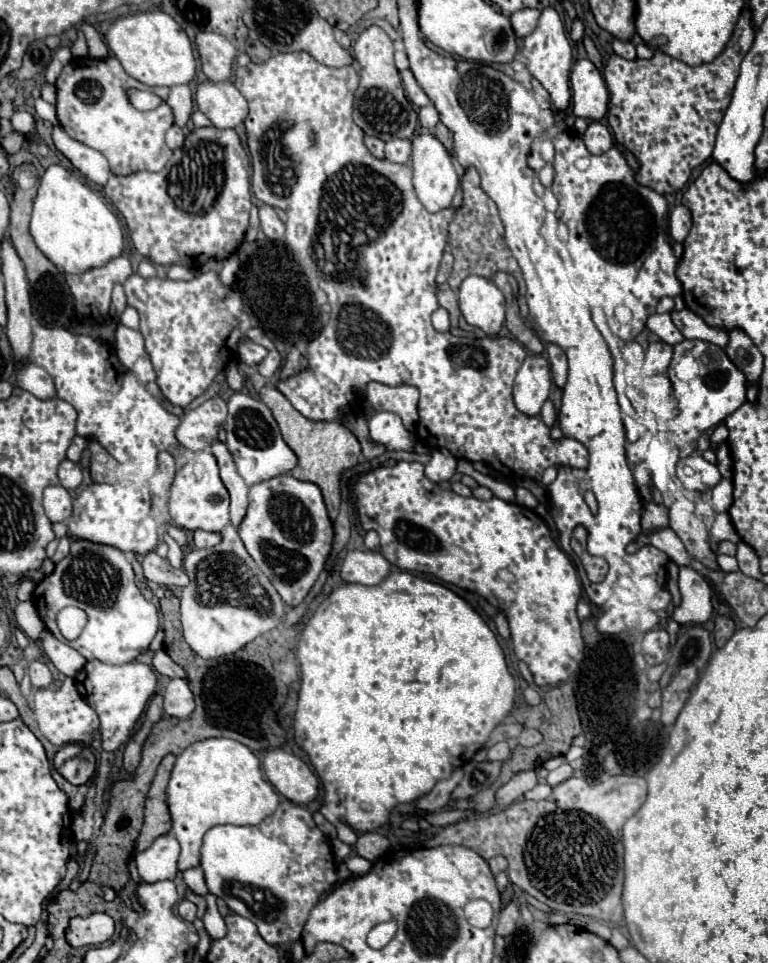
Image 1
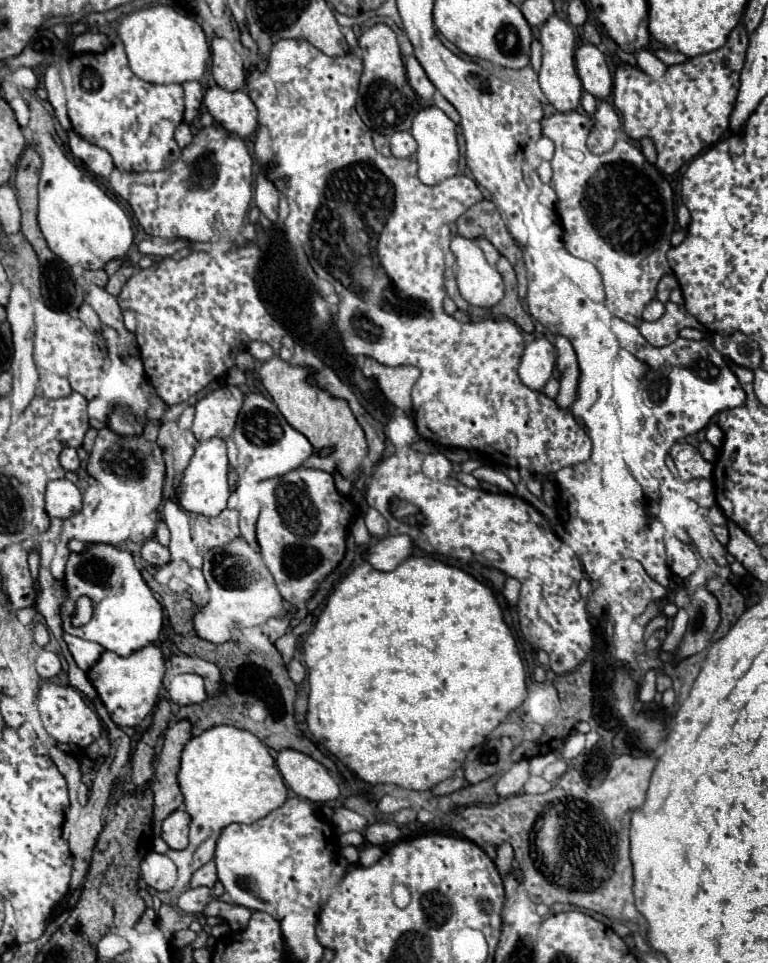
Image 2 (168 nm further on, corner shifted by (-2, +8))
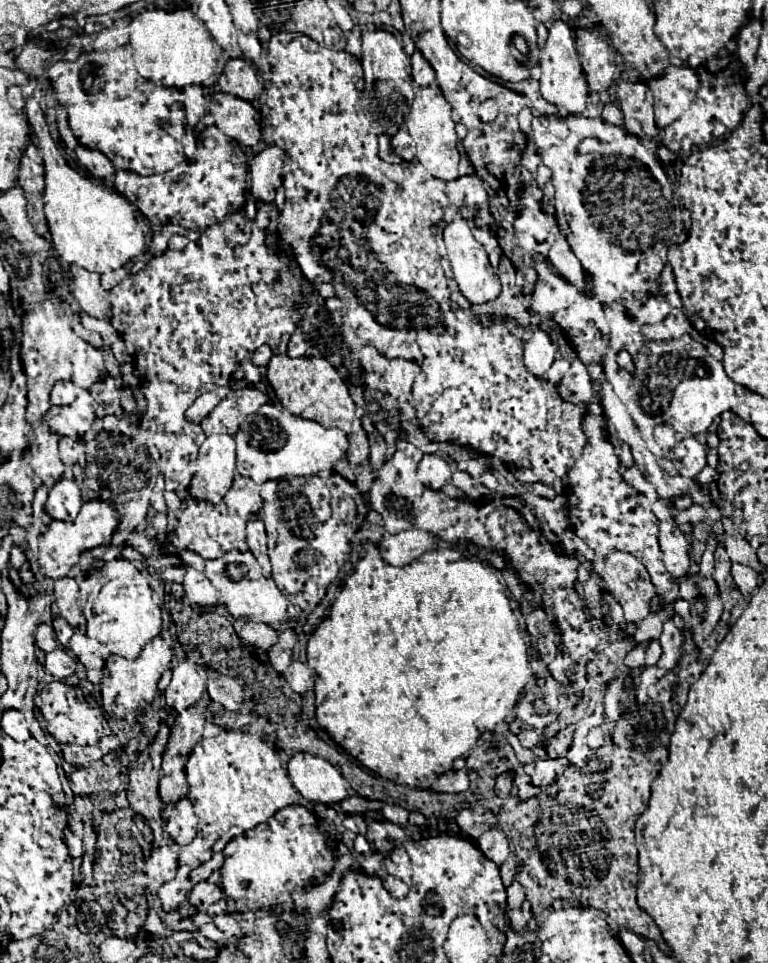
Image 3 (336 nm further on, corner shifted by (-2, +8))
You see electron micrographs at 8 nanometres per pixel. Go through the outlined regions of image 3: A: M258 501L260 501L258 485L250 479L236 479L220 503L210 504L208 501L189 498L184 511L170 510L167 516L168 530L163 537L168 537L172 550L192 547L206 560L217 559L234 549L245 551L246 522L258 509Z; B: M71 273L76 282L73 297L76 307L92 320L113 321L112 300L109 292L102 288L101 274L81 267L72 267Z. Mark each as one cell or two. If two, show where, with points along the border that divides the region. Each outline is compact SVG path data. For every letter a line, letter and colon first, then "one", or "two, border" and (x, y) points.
A: one
B: one

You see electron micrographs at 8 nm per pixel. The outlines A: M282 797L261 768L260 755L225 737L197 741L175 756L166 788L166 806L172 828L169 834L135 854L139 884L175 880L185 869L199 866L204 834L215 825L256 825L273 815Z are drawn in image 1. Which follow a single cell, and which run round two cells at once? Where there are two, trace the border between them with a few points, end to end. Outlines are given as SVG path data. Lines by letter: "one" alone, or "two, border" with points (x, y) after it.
A: two, border (171, 831), (180, 847), (177, 859), (177, 868), (180, 872)

